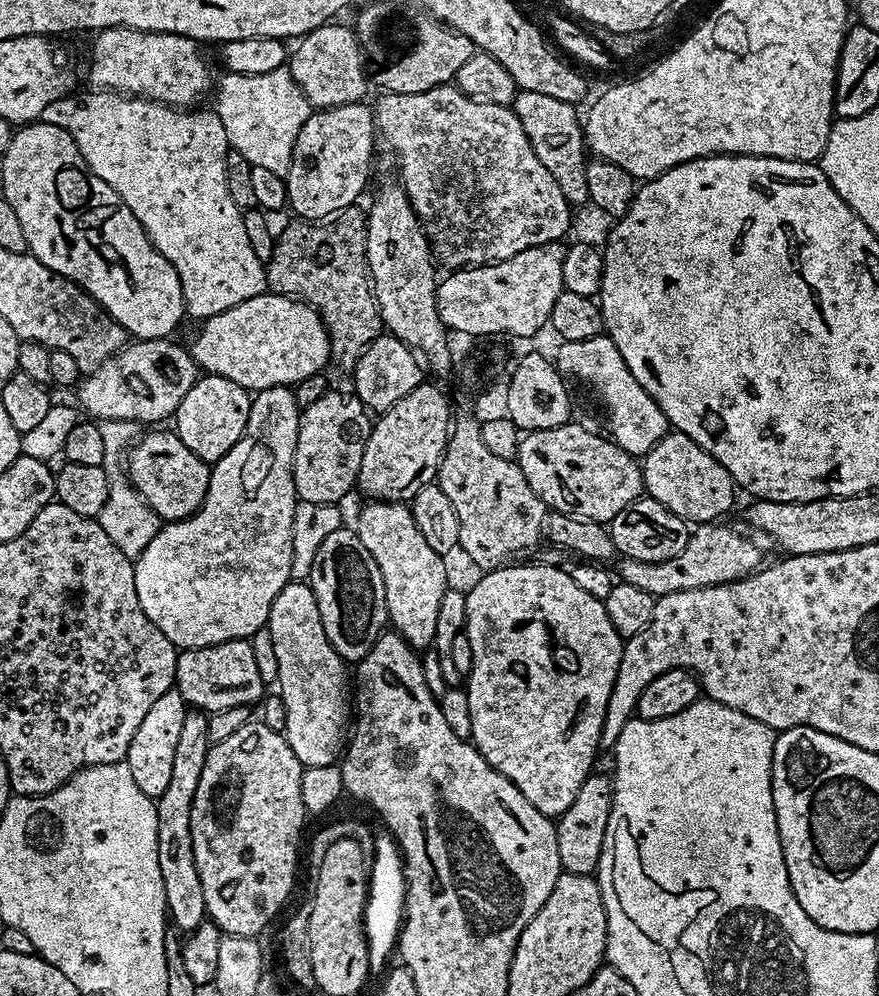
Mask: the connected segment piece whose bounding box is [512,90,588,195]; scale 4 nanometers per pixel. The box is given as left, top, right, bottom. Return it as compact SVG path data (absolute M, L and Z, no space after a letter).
M522 90L513 100L512 109L526 131L534 154L546 170L550 170L555 182L563 194L572 194L578 184L586 182L587 168L586 148L583 139L583 125L576 111L577 107L558 98L546 94L536 94L534 91Z

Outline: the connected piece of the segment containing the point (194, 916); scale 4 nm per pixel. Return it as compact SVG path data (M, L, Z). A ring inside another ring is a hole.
M200 710L185 711L178 750L174 750L174 770L170 770L170 783L156 800L158 867L162 870L162 890L166 890L167 915L171 923L184 934L193 932L206 920L202 878L198 878L198 866L194 862L190 814L194 806L194 794L198 794L198 778L202 778L202 766L206 766L209 747L208 716Z

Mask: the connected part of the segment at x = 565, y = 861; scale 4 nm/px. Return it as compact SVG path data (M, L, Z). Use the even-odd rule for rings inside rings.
M593 774L582 782L578 798L555 821L558 838L558 858L561 869L570 874L592 876L600 865L602 842L606 838L606 826L612 809L612 782L607 775Z

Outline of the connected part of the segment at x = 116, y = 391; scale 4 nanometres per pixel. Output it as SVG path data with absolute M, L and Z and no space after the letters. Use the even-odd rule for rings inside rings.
M160 337L158 339L148 339L148 340L139 340L133 341L128 345L125 345L124 349L120 352L116 352L115 355L111 356L110 359L107 359L106 362L102 364L98 368L98 370L94 373L89 373L85 375L79 386L77 387L78 390L78 402L77 405L83 410L83 408L87 411L85 412L89 417L99 421L106 421L106 420L133 420L137 424L143 424L143 422L160 422L166 418L171 419L181 404L182 399L190 392L193 386L196 384L200 377L200 368L196 364L195 360L190 354L190 351L187 347L183 348L176 344L175 339L169 337Z

